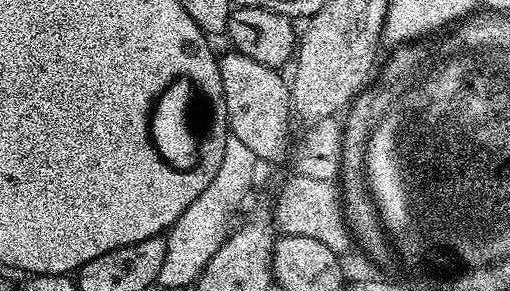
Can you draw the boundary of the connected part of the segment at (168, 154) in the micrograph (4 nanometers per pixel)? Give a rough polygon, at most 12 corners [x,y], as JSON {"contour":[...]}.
{"contour":[[167,78],[148,108],[148,145],[192,170],[206,126],[195,80]]}

